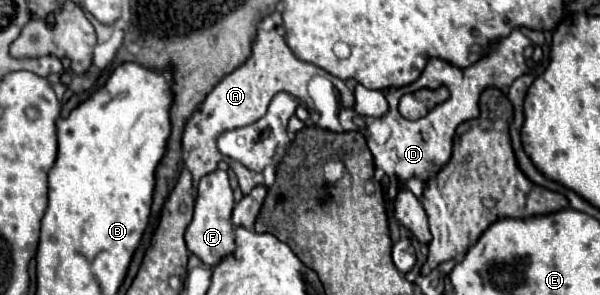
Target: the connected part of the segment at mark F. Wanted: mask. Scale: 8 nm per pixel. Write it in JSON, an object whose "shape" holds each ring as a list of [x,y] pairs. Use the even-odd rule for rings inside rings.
{"shape":[[[217,169],[199,181],[193,219],[185,231],[185,243],[187,243],[187,249],[209,267],[215,267],[215,263],[223,261],[227,255],[233,255],[235,251],[235,231],[231,223],[233,205],[235,205],[233,191],[225,171]]]}

